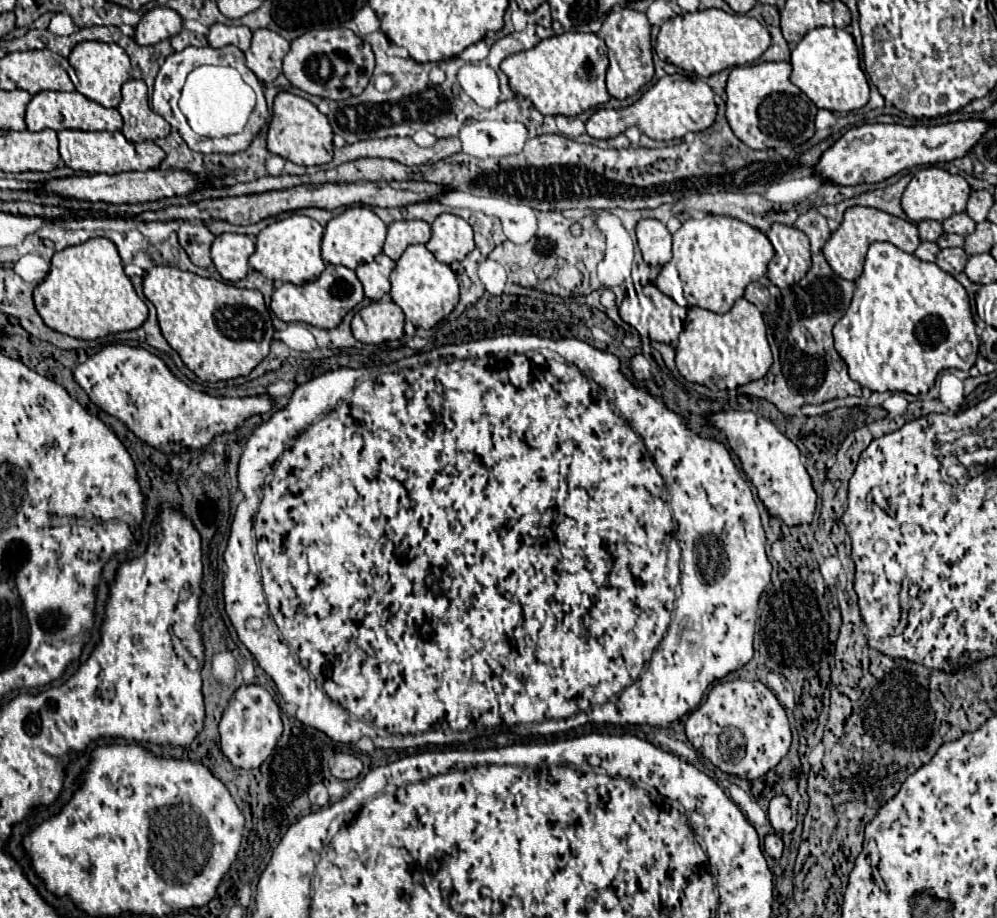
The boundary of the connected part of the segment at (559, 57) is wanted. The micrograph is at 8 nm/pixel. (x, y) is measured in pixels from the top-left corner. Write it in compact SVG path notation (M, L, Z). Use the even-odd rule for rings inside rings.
M563 32L561 36L551 36L541 40L537 46L511 54L501 62L501 70L509 78L509 86L515 94L529 98L533 106L541 114L563 114L563 116L577 116L589 108L605 104L611 96L605 86L605 70L607 70L607 46L597 34L583 34L583 32Z

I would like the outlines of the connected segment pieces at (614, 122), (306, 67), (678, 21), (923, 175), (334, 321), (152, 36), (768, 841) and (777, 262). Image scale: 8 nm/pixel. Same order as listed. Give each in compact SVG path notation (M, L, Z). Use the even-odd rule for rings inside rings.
M680 74L666 75L653 88L649 88L635 104L625 110L601 108L587 120L587 134L593 138L613 138L625 132L629 126L637 126L653 140L675 140L687 132L701 132L715 120L717 106L713 102L713 90L701 80L689 80Z
M347 28L309 30L291 42L291 50L283 58L283 74L295 88L327 100L345 100L361 94L373 68L371 46Z
M717 8L677 14L661 24L657 34L657 56L685 72L711 76L731 66L753 64L769 48L771 34L747 14L727 14Z
M931 166L931 168L919 170L911 178L909 186L903 192L901 206L903 206L903 210L911 222L921 222L921 220L943 222L953 214L965 212L965 204L969 200L969 194L971 194L971 186L965 182L965 178L961 178L959 174L949 174L943 168Z
M327 264L323 274L315 282L307 284L281 284L275 288L271 298L271 310L283 322L307 322L315 328L335 328L343 316L363 300L363 286L355 272L345 266Z
M157 6L147 14L143 14L139 24L135 26L133 38L137 44L149 46L149 44L157 44L161 40L173 38L177 32L181 32L181 28L183 28L183 20L175 10Z
M769 834L765 840L763 840L763 848L765 852L771 856L771 858L781 858L783 854L783 840L777 836L777 834Z
M773 224L767 232L767 238L775 248L775 256L769 262L767 278L781 290L791 288L811 268L809 240L799 228L785 224Z

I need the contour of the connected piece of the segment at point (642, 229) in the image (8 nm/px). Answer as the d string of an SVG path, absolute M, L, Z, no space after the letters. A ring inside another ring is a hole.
M655 218L639 220L637 242L647 264L663 266L671 260L671 232L663 222Z

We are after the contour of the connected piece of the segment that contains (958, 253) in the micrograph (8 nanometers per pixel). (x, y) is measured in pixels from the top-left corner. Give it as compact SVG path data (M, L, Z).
M945 248L937 256L937 266L949 272L951 276L957 276L959 272L963 272L965 264L967 264L967 254L963 248Z

